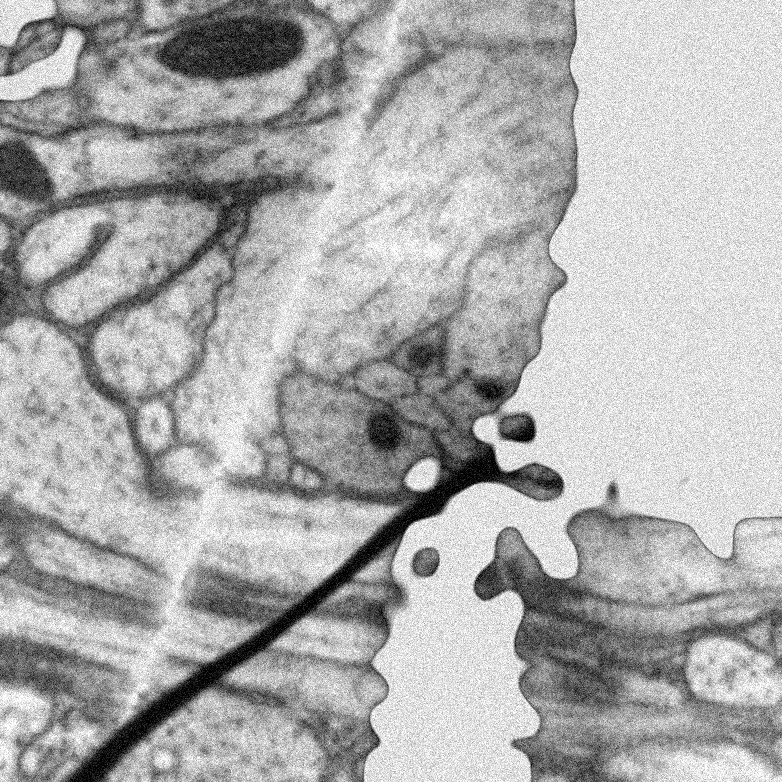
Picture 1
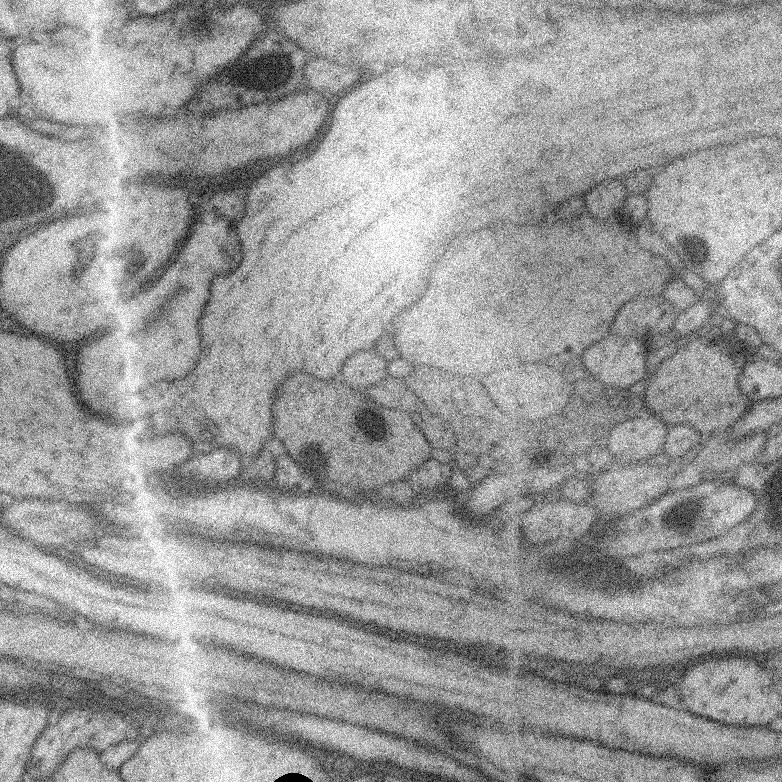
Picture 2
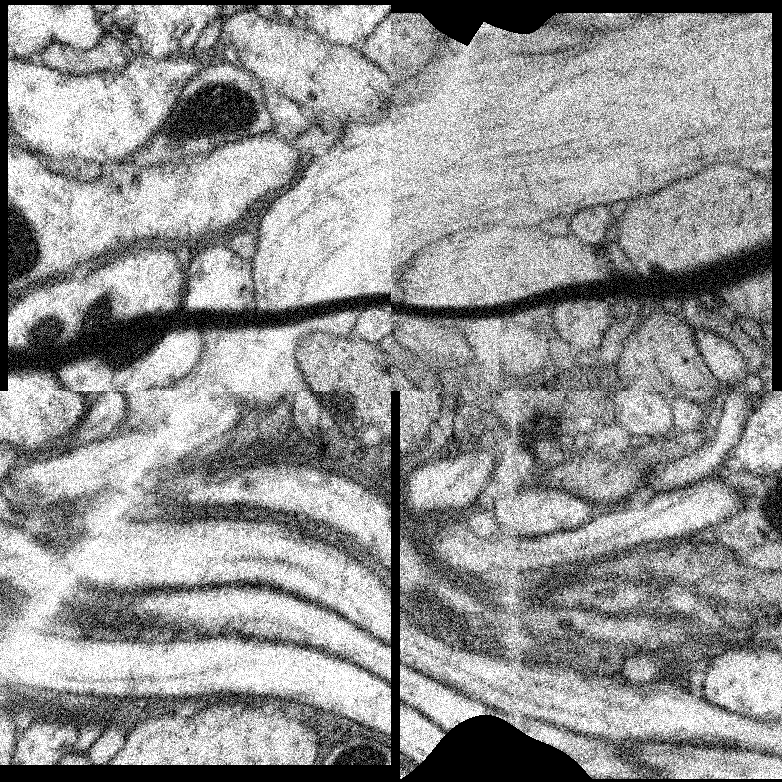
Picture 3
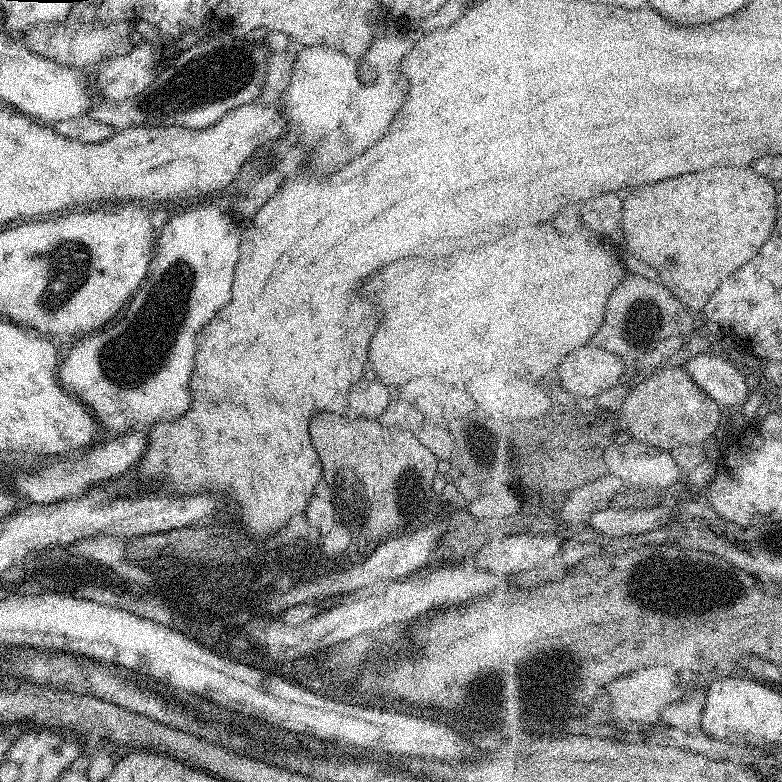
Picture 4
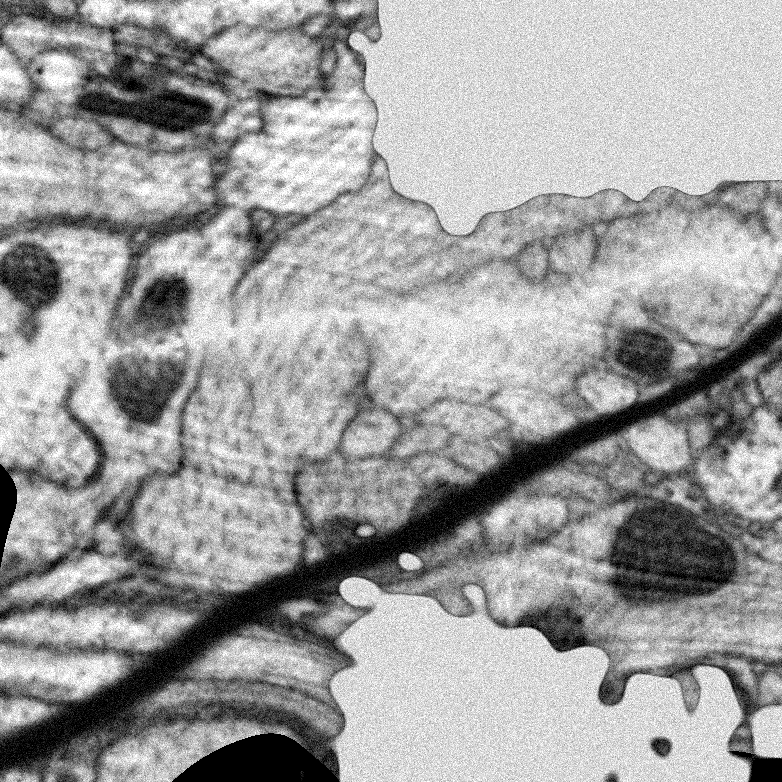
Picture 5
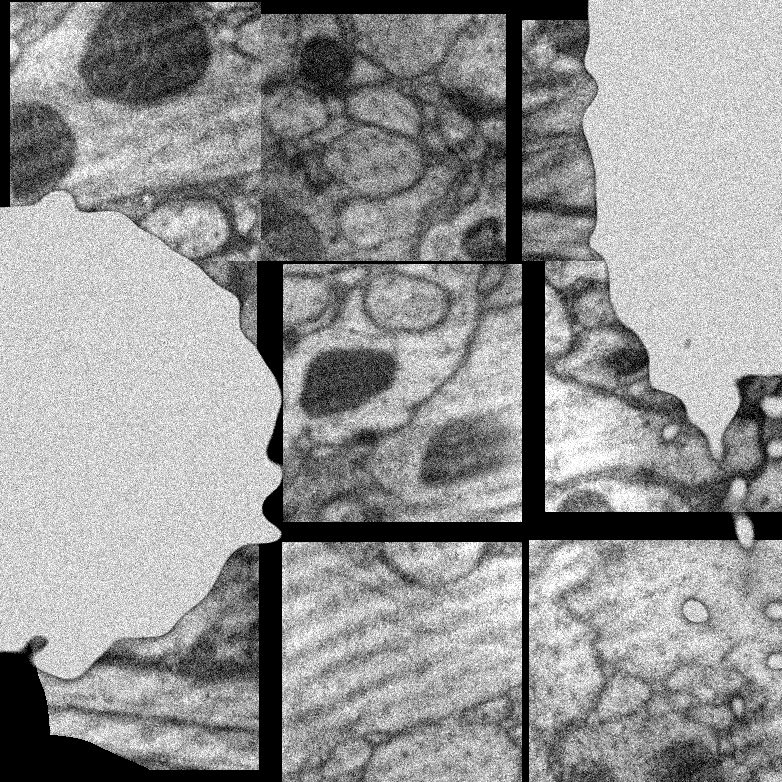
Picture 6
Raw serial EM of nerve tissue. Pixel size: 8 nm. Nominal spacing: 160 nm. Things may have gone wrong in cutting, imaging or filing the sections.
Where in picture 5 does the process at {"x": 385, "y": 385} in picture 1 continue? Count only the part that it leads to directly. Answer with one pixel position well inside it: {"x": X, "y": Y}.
{"x": 372, "y": 433}

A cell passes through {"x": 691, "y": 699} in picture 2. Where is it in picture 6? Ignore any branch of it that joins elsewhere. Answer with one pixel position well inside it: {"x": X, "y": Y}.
{"x": 186, "y": 230}

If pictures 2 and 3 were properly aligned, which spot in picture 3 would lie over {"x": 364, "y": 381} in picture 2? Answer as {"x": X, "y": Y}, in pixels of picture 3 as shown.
{"x": 379, "y": 326}

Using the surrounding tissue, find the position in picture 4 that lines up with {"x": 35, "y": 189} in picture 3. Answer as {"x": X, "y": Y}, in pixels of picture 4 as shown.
{"x": 23, "y": 148}

